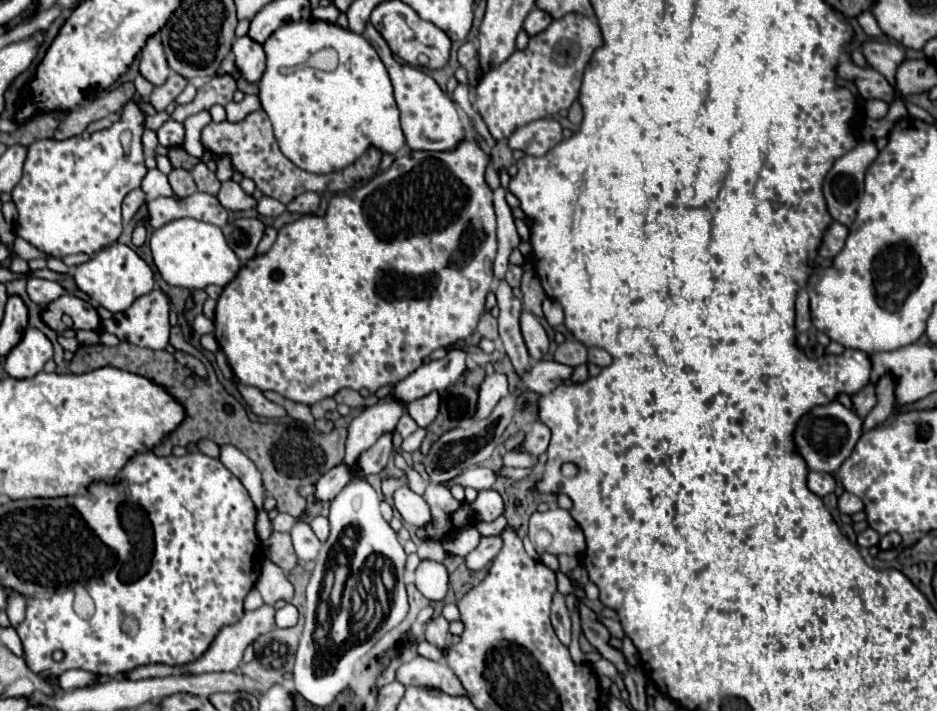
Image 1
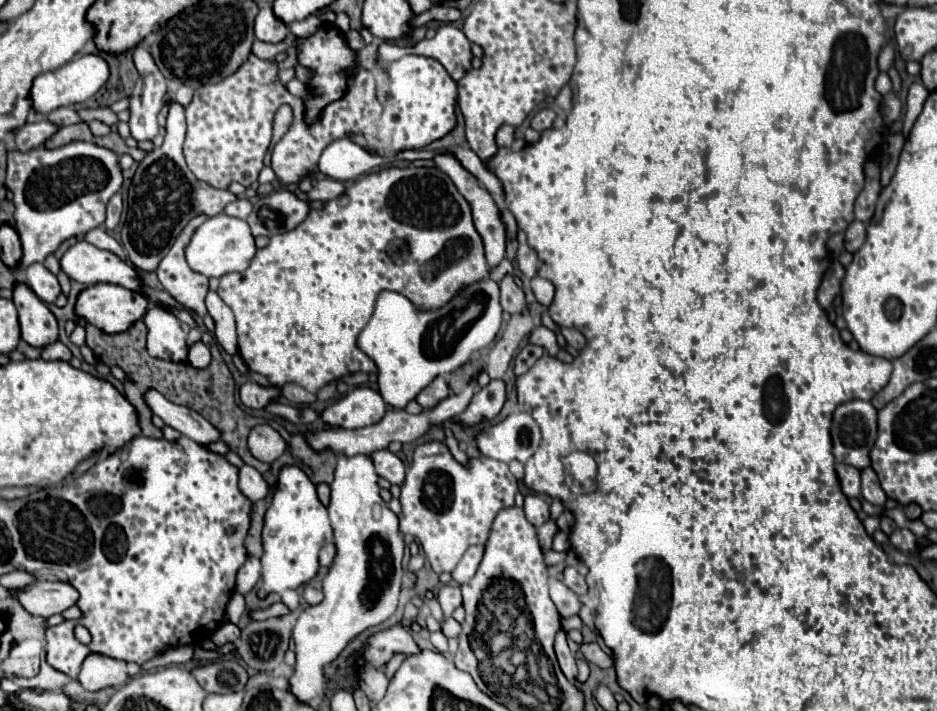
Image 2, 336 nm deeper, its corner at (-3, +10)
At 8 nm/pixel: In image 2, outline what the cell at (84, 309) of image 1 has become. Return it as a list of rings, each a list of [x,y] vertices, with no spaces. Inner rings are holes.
[[[95,284],[95,286],[85,288],[79,294],[77,306],[75,306],[75,310],[77,310],[77,314],[81,318],[85,318],[87,322],[95,324],[105,334],[125,332],[127,328],[131,328],[137,320],[141,320],[145,316],[147,308],[149,308],[149,298],[145,294],[127,290],[127,288],[117,286],[117,284]]]

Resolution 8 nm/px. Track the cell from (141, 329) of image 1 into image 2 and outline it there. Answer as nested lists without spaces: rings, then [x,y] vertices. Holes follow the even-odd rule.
[[[153,306],[145,314],[147,324],[147,350],[151,356],[171,362],[187,360],[187,340],[179,320],[173,312]]]

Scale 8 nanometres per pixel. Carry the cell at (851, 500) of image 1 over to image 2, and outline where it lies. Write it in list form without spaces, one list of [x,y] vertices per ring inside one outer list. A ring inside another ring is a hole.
[[[865,468],[861,470],[861,476],[863,476],[863,498],[871,504],[885,504],[887,502],[887,496],[879,484],[879,478],[875,474],[873,468]]]

